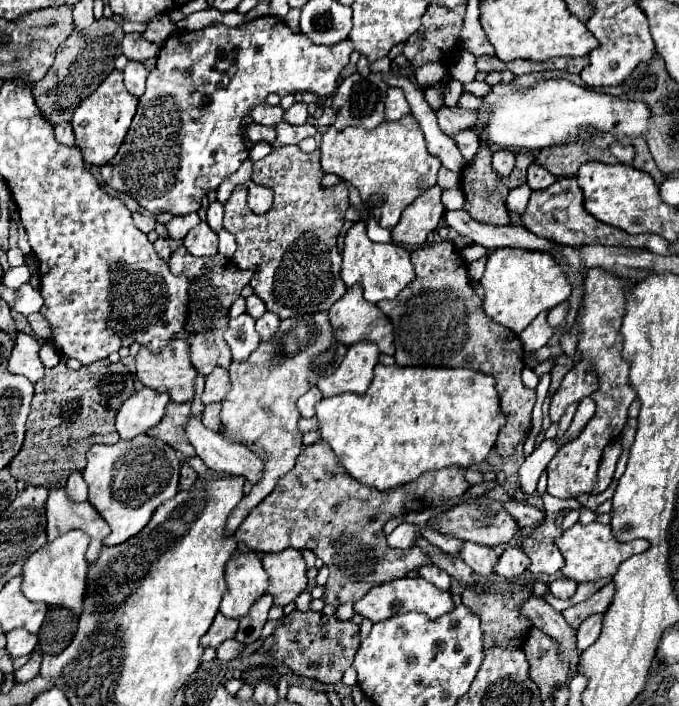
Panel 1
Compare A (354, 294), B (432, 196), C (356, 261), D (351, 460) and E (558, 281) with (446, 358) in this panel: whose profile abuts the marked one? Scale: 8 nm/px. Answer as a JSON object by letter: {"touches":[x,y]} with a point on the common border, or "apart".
{"A":{"touches":[391,323]},"B":{"touches":[418,246]},"C":{"touches":[407,284]},"D":{"touches":[477,371]},"E":{"touches":[496,321]}}

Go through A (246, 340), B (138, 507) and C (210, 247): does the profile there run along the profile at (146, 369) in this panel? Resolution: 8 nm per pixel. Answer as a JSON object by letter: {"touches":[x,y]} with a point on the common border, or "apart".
{"A":"apart","B":"apart","C":"apart"}

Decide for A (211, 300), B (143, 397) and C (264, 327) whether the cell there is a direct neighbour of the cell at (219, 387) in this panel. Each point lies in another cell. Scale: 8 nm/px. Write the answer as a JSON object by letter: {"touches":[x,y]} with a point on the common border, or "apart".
{"A":{"touches":[216,367]},"B":"apart","C":"apart"}

